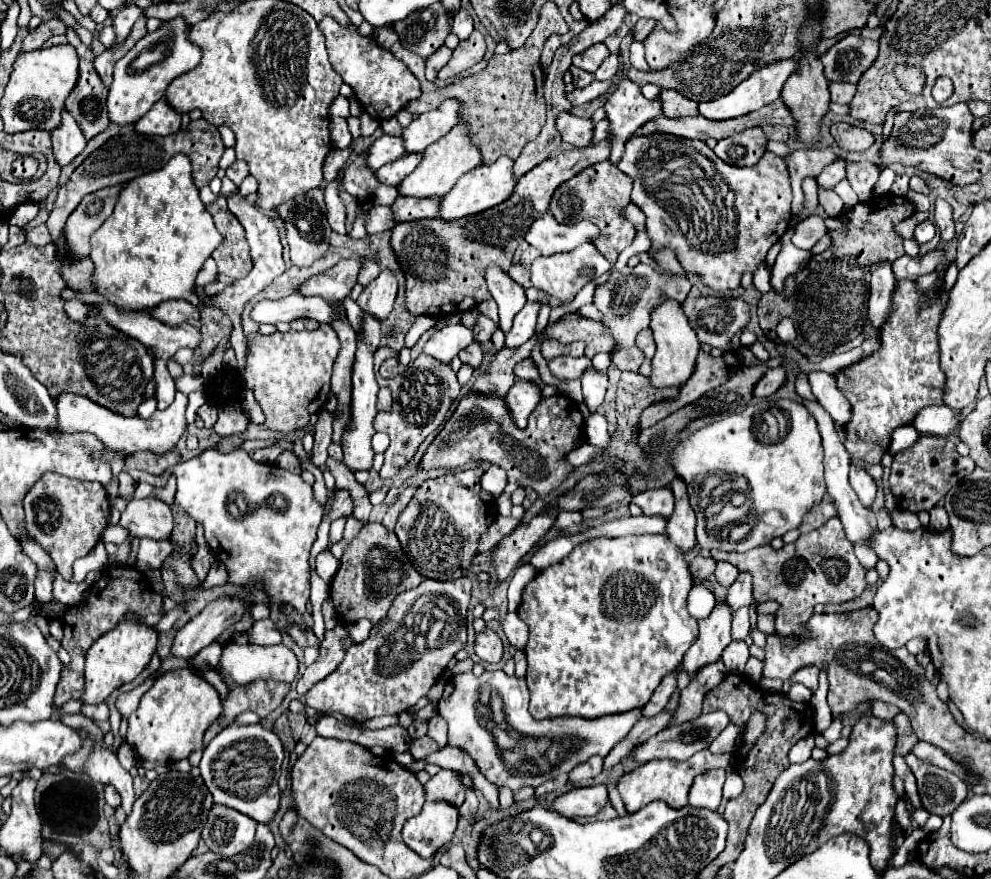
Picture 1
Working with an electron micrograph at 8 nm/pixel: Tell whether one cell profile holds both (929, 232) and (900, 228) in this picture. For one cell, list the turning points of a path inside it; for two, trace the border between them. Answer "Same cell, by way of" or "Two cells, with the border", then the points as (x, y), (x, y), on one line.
Two cells, with the border (913, 238), (914, 228), (919, 223), (922, 223), (926, 220)

